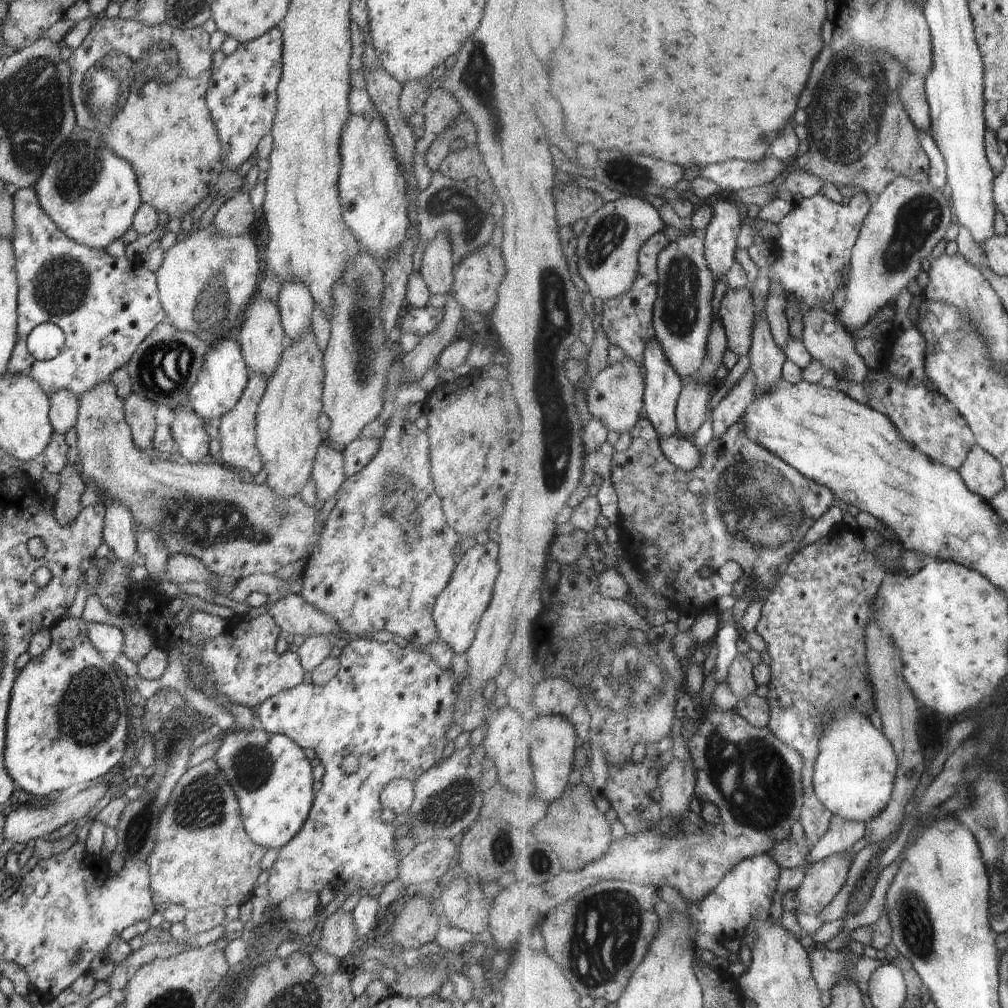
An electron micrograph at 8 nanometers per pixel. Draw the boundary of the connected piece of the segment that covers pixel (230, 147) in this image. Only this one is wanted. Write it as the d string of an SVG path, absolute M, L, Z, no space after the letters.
M274 27L257 39L239 43L230 55L213 52L211 75L204 98L221 142L221 161L236 169L256 156L258 142L270 134L277 111L277 86L283 73L282 31Z

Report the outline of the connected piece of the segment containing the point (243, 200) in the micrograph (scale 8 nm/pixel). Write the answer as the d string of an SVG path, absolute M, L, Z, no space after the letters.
M236 192L218 210L213 220L215 229L225 237L249 233L257 212L248 194Z

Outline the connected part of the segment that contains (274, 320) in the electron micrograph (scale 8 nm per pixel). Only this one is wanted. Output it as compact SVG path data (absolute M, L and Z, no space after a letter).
M255 294L251 298L247 309L243 312L242 326L238 333L239 338L237 341L241 346L241 353L250 374L262 373L268 380L269 376L272 376L272 373L278 366L287 336L281 323L280 311L277 304L270 299Z

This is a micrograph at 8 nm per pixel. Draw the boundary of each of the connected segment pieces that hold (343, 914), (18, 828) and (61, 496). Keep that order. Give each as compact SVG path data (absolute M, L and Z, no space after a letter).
M338 909L326 917L318 948L337 959L344 958L346 954L354 953L357 936L357 926L352 913Z
M99 783L93 786L88 786L87 789L80 791L75 797L61 801L54 802L49 807L41 807L40 809L32 809L28 806L20 806L5 815L5 825L3 828L3 840L15 843L27 843L29 840L36 840L37 838L45 838L56 829L70 823L81 824L84 818L87 818L88 812L92 810L96 802L103 798L110 786L105 783Z
M69 462L59 472L60 488L54 497L54 516L58 524L69 525L80 512L81 496L83 495L86 480L82 477L78 465Z

